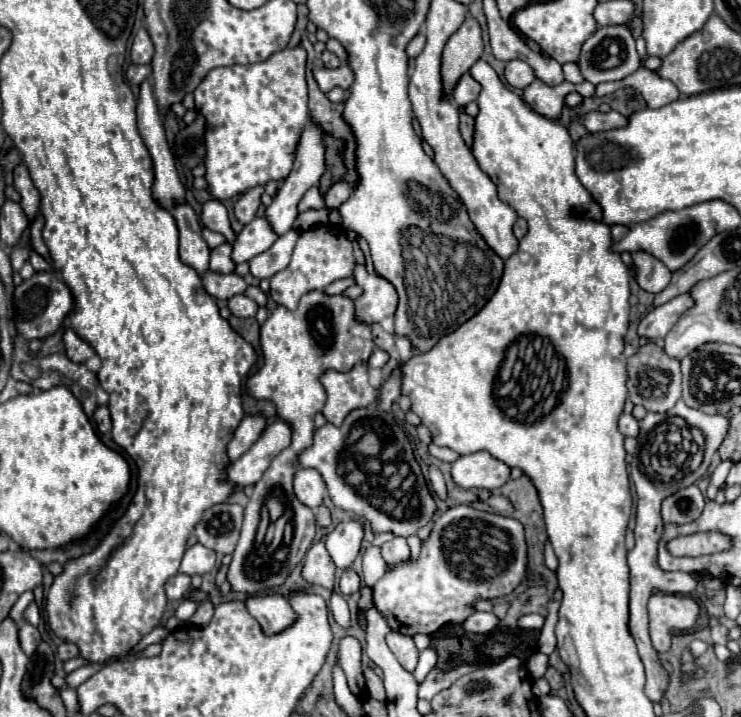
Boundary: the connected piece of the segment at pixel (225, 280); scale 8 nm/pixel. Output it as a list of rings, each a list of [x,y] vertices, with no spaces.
[[[208,270],[202,276],[202,284],[214,300],[228,300],[230,296],[244,294],[244,290],[246,290],[246,282],[242,280],[242,276],[238,276],[234,272],[232,274],[218,274],[218,272]]]

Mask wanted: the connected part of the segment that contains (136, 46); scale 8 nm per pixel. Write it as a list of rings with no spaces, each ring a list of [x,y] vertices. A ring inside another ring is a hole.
[[[144,28],[138,30],[138,34],[134,36],[132,48],[130,48],[130,58],[134,64],[150,64],[154,56],[154,44],[148,36],[148,32]]]

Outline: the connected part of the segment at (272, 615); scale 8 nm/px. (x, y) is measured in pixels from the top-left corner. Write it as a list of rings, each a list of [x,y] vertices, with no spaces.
[[[280,594],[250,596],[246,600],[246,608],[258,620],[258,624],[266,636],[278,634],[278,632],[290,628],[290,624],[294,624],[294,620],[298,620],[298,614],[290,608],[290,602],[286,602],[286,598],[282,598]]]

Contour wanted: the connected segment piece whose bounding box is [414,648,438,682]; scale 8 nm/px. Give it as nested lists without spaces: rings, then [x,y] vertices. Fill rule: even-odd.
[[[426,648],[420,652],[420,660],[418,660],[418,666],[414,670],[414,676],[418,682],[422,682],[426,678],[426,674],[436,666],[436,660],[438,660],[438,654],[434,648]]]

